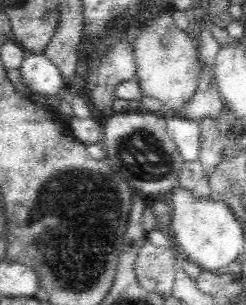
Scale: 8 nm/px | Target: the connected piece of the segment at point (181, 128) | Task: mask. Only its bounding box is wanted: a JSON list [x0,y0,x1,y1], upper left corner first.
[166,117,200,161]

